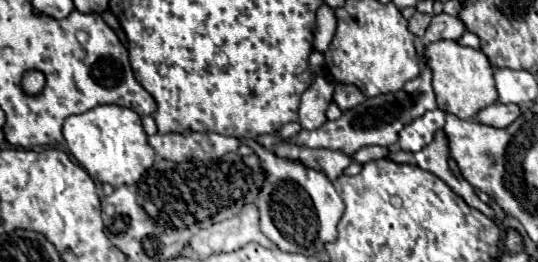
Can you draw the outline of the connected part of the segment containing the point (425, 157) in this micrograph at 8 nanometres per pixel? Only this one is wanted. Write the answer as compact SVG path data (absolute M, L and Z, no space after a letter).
M438 130L434 136L434 142L428 144L426 148L422 148L420 152L414 154L414 160L420 168L434 172L436 176L440 176L456 194L460 194L468 206L484 212L486 216L492 216L492 208L484 202L478 200L478 196L474 194L474 188L468 184L468 180L464 180L464 176L460 176L460 172L456 172L456 164L452 164L452 160L448 160L448 140L444 140L444 130Z

